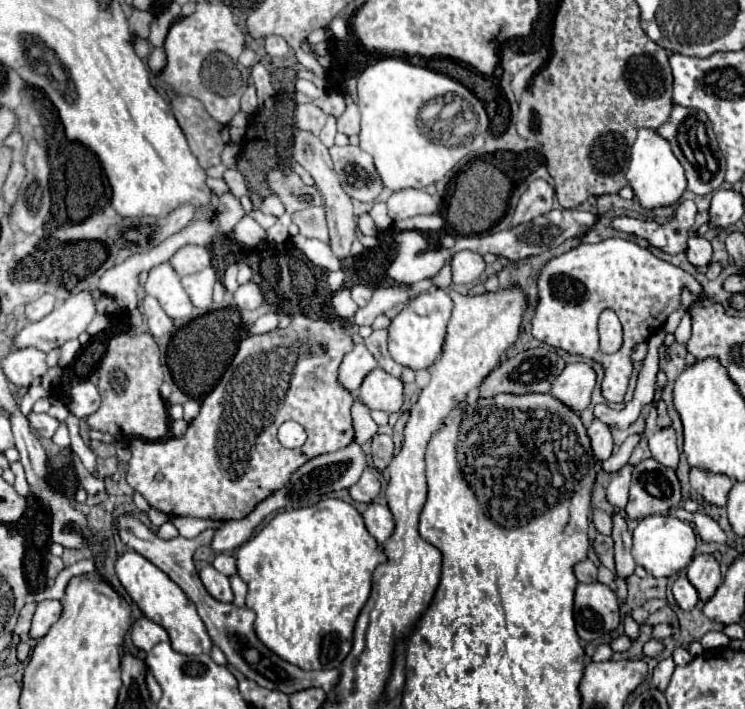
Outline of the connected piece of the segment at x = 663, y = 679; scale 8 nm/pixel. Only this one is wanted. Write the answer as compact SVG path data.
M662 659L658 665L656 665L656 669L654 669L654 673L652 673L652 681L654 681L654 685L658 687L658 689L666 689L668 687L668 683L670 683L670 677L672 677L672 673L674 673L674 661L672 659Z

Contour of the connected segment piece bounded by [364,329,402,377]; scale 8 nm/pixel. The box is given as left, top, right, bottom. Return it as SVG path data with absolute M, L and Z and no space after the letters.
M376 329L364 343L366 343L368 351L376 357L378 365L380 365L386 373L390 373L390 375L394 375L394 377L400 377L402 367L400 367L400 365L390 357L390 353L388 353L388 329Z

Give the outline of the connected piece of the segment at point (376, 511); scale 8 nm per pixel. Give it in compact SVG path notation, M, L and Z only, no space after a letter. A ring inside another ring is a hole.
M372 501L372 503L368 503L362 517L364 517L366 529L370 531L372 537L376 537L376 541L380 545L394 533L394 517L392 517L392 511L388 509L388 505L380 505L380 503Z

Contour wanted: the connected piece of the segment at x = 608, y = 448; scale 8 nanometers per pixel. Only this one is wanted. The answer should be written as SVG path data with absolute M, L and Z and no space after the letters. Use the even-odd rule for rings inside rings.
M594 419L592 425L588 427L588 435L592 439L594 457L598 461L606 461L612 453L612 429L606 423L602 423L600 419Z

